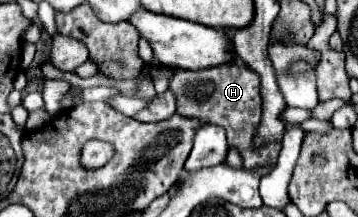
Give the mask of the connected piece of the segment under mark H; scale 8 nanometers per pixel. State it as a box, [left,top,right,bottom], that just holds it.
[169,65,281,169]

